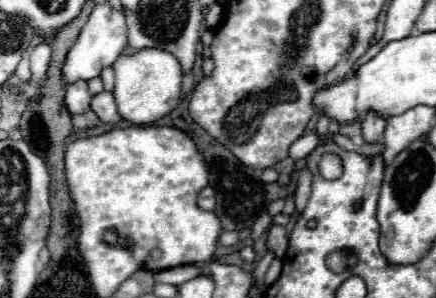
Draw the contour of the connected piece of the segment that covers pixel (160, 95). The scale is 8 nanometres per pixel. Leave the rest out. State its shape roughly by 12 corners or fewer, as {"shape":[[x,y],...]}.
{"shape":[[163,49],[113,63],[121,119],[151,125],[181,101],[183,69]]}

